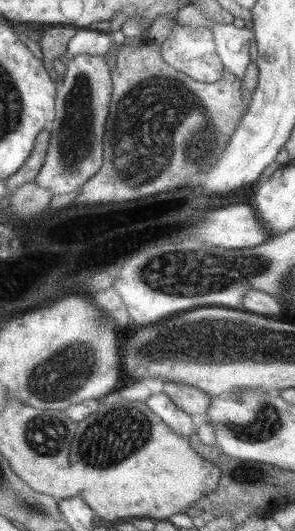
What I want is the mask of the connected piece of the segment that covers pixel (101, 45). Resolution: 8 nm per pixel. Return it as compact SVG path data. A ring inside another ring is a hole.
M95 27L83 28L78 30L68 42L65 54L68 57L77 57L79 54L104 56L112 46L119 47L111 39L111 33L99 31Z

